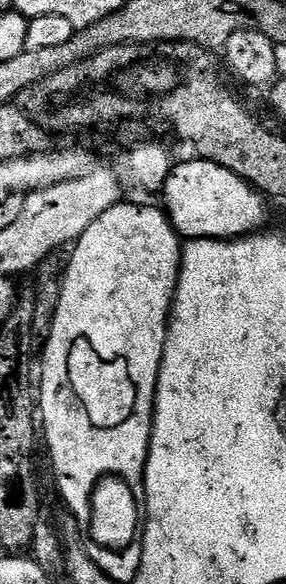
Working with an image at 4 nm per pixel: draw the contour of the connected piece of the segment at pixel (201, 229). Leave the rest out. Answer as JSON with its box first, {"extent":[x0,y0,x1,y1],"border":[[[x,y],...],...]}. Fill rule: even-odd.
{"extent":[160,159,267,240],"border":[[[193,159],[183,164],[175,163],[166,185],[160,189],[160,196],[166,199],[164,211],[179,237],[186,240],[224,240],[259,231],[266,220],[267,201],[263,193],[216,162]]]}

